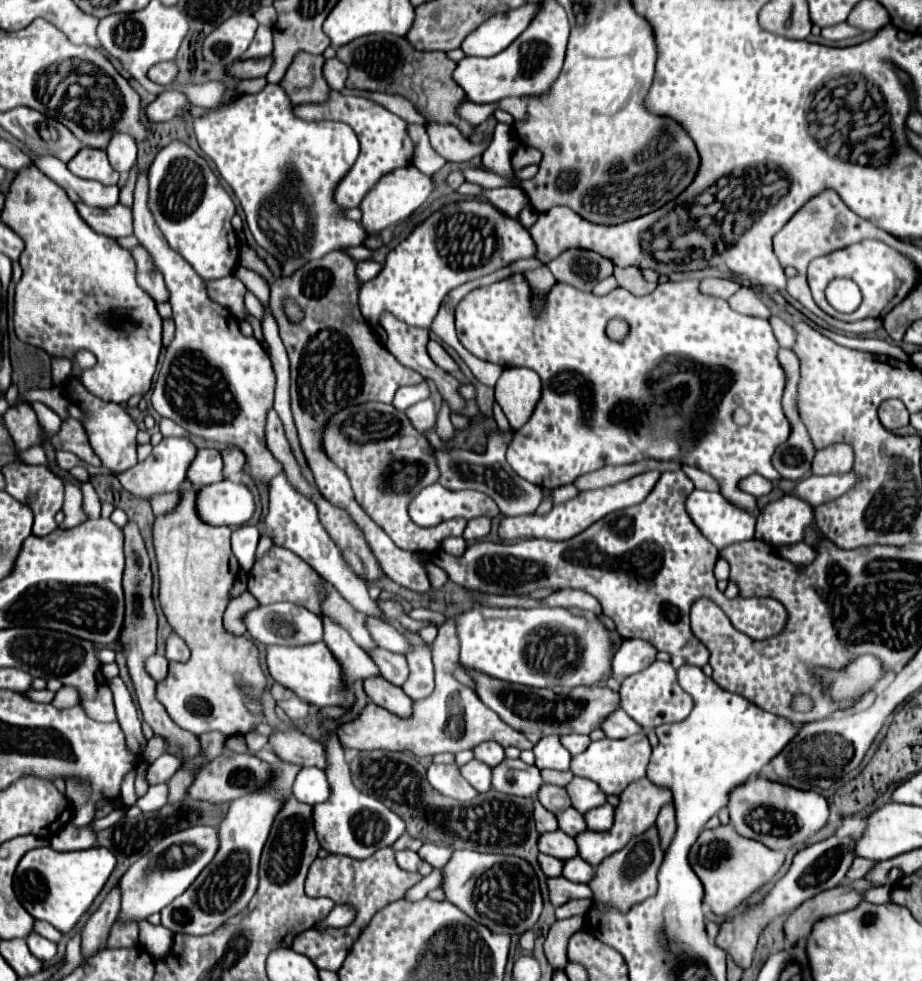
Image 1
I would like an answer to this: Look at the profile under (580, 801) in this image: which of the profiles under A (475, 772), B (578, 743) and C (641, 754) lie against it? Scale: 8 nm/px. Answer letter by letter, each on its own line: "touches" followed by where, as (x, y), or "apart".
A: apart
B: apart
C: touches (593, 781)

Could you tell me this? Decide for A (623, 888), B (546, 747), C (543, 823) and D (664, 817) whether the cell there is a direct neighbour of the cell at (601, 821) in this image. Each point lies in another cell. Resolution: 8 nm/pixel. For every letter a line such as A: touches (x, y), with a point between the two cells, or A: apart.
A: apart
B: apart
C: apart
D: apart

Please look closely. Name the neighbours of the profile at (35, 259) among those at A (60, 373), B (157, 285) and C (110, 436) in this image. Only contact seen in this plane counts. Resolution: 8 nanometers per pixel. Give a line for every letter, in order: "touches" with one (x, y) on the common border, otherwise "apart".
A: touches (61, 356)
B: touches (136, 280)
C: touches (86, 370)

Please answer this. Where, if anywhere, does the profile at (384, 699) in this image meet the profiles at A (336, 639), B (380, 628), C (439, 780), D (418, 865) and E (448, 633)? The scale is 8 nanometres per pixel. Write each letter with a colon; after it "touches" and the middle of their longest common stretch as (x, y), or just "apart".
A: touches (371, 677)
B: apart
C: apart
D: apart
E: touches (392, 712)

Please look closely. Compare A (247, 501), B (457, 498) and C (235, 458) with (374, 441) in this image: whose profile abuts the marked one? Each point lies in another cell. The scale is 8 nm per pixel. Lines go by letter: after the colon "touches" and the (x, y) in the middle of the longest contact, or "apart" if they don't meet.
A: apart
B: touches (433, 525)
C: apart

